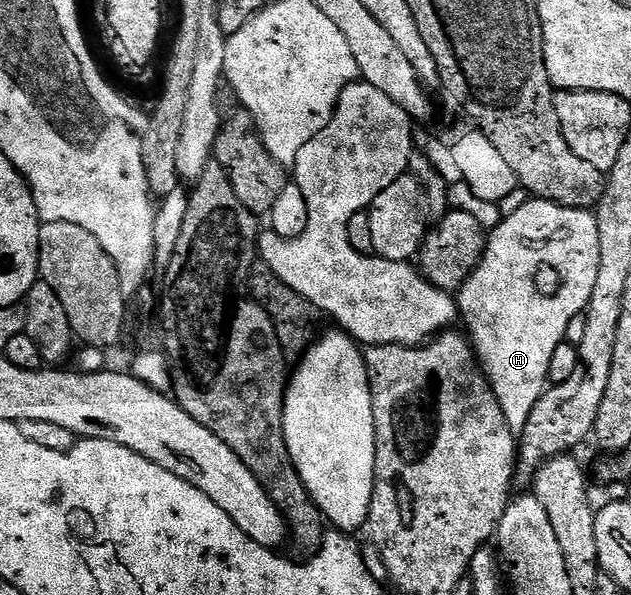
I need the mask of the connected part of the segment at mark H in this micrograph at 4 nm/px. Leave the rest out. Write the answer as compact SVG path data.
M538 198L528 199L528 204L515 208L495 229L490 229L483 245L483 257L471 272L471 277L463 283L462 288L457 292L457 303L462 327L471 341L471 347L475 349L475 358L483 375L491 383L493 394L497 402L501 402L501 414L505 414L505 422L511 431L522 433L525 422L529 422L529 414L533 414L533 406L542 398L549 387L549 358L553 358L553 350L564 343L569 322L573 318L584 315L587 310L587 303L593 294L593 286L597 286L597 270L601 266L601 242L599 241L599 222L594 211L585 208L566 208L560 204L554 204L552 200L541 200Z

